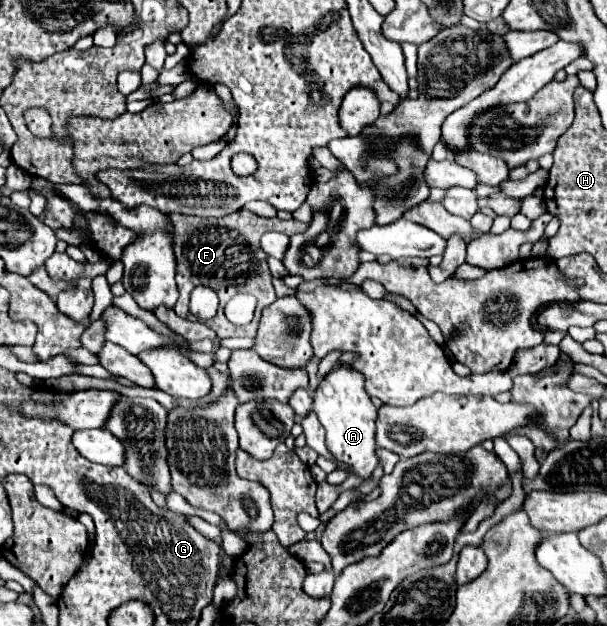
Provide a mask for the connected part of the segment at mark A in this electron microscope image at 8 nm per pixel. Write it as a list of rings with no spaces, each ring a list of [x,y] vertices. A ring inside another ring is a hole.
[[[350,365],[334,367],[314,391],[312,409],[326,429],[326,447],[340,469],[368,479],[378,465],[376,457],[376,407],[364,391],[364,377],[360,377]]]

